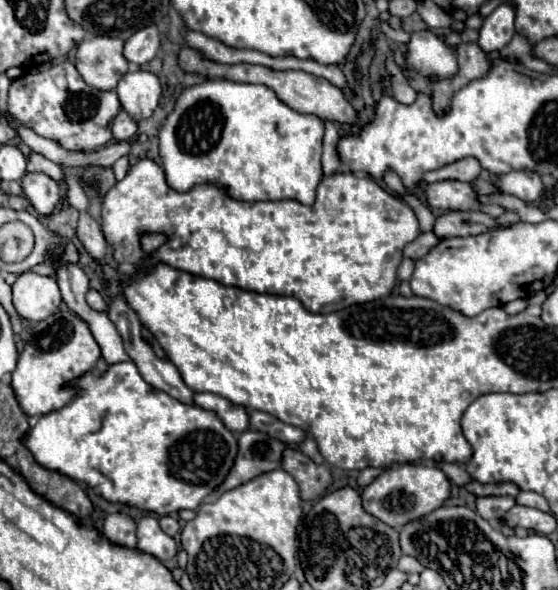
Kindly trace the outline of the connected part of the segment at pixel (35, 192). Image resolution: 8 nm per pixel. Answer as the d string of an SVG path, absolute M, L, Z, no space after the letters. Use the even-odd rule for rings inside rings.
M27 173L23 177L21 185L23 185L23 193L29 197L33 209L39 215L51 217L57 201L61 199L61 187L53 179L49 179L47 175L41 175L41 173Z

